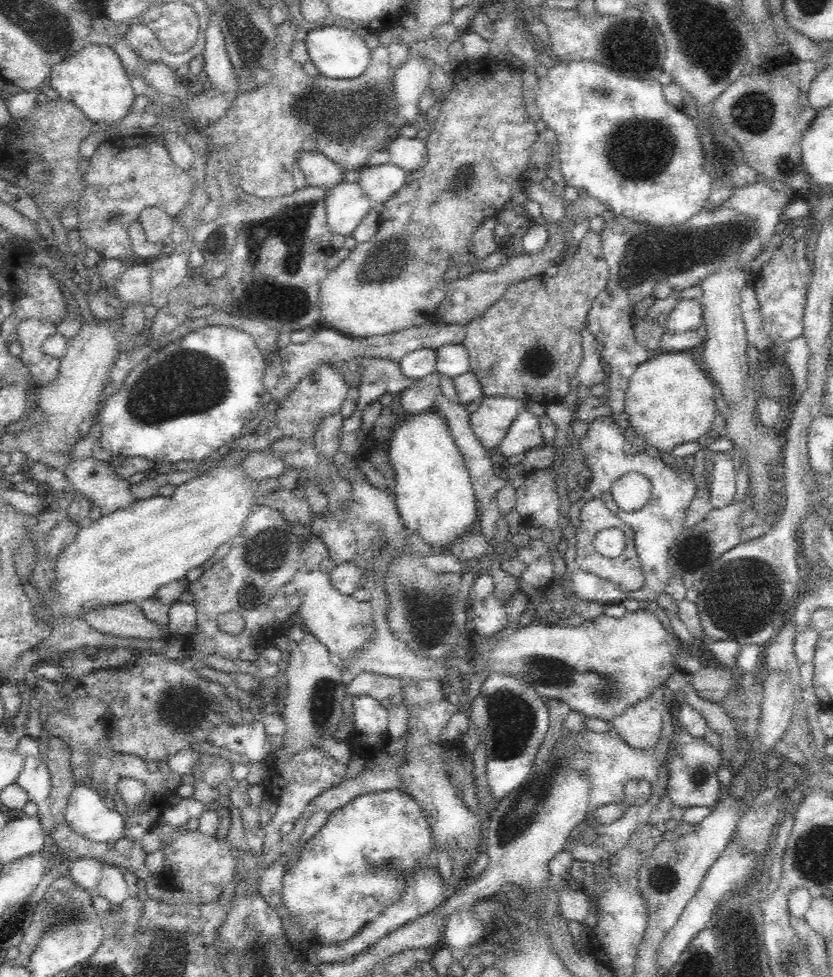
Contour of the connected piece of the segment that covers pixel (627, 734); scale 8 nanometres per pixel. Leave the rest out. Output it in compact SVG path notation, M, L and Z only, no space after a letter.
M646 698L644 702L630 706L610 724L616 728L620 738L626 744L630 744L630 748L648 752L658 748L664 710L666 710L666 702L660 704L654 698Z

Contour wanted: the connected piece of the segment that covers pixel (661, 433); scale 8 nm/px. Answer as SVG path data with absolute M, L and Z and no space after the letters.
M664 352L660 356L652 356L630 376L630 386L626 390L626 414L630 416L630 426L636 430L640 442L650 450L658 448L660 452L672 452L684 442L698 442L706 432L710 432L710 426L718 416L712 378L688 354Z

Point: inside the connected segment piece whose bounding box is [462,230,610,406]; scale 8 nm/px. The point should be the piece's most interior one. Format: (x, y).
(528, 346)

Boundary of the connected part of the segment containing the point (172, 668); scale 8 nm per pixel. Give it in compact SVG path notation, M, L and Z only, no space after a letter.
M134 650L132 662L126 662L124 668L96 670L84 674L78 680L78 686L82 686L88 692L88 696L106 702L108 710L112 712L112 732L108 734L108 738L114 746L114 752L138 756L146 764L168 760L170 756L176 756L178 752L192 748L194 744L206 744L212 730L218 724L224 724L222 704L228 698L224 686L220 682L202 678L196 668L186 668L182 660L172 660L166 654L148 654Z

